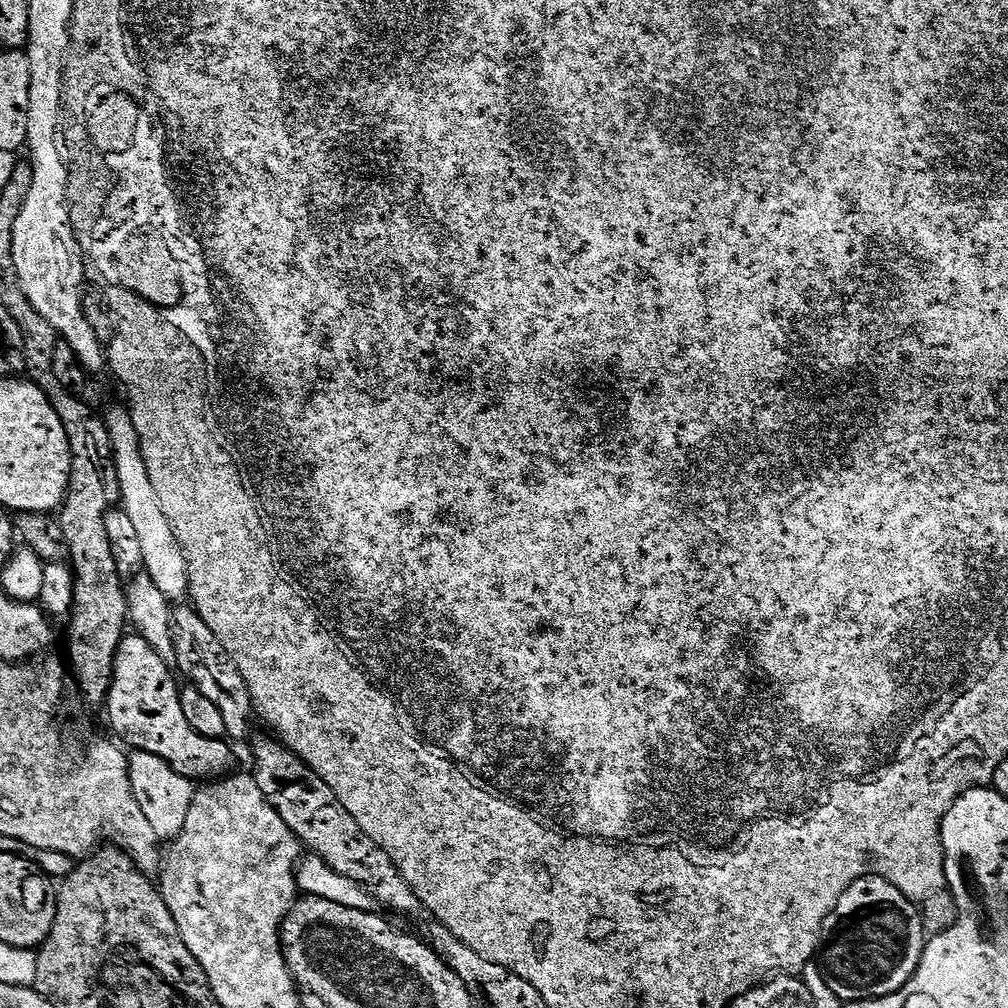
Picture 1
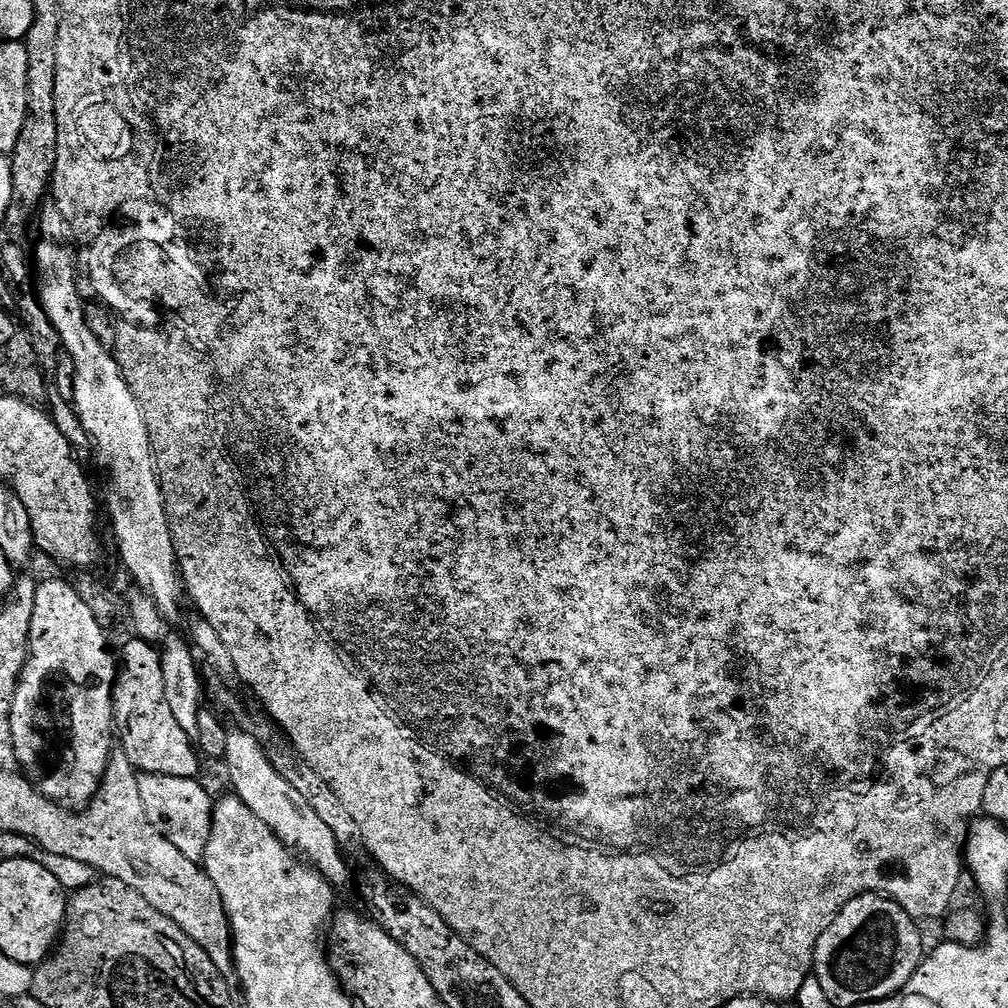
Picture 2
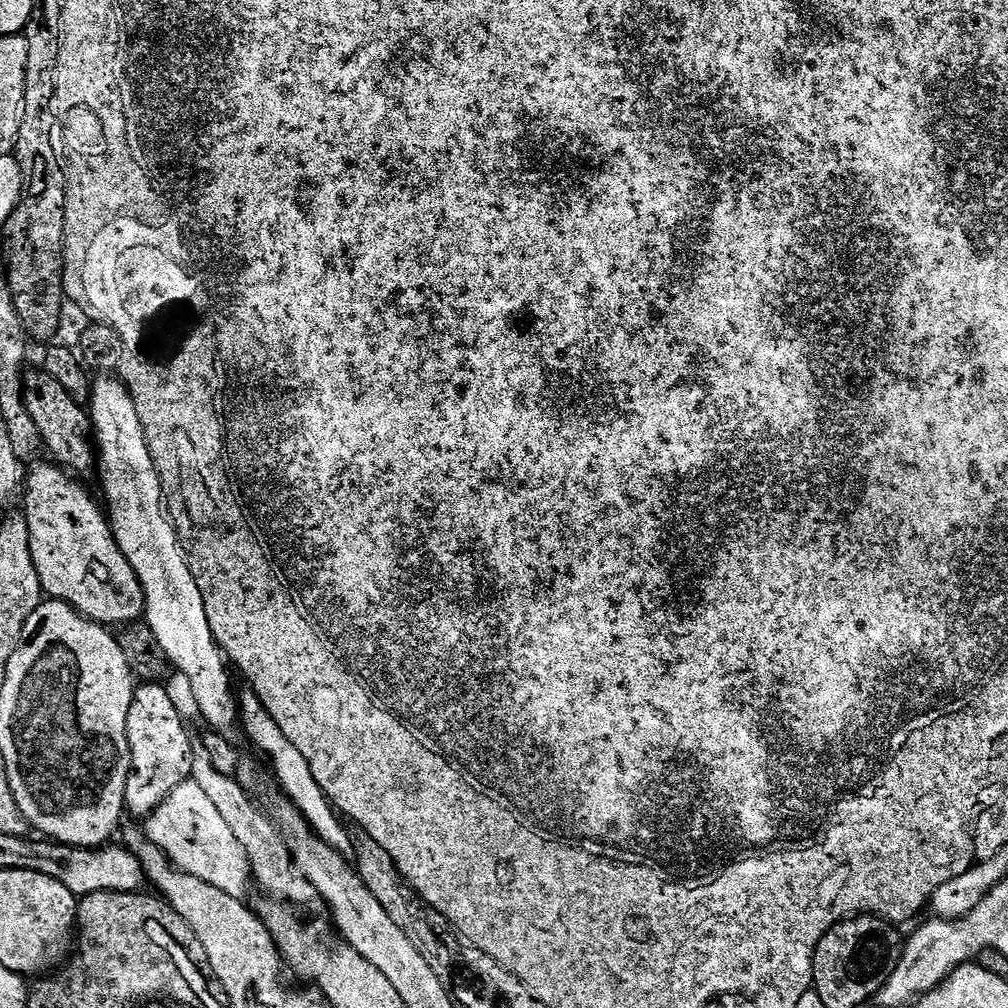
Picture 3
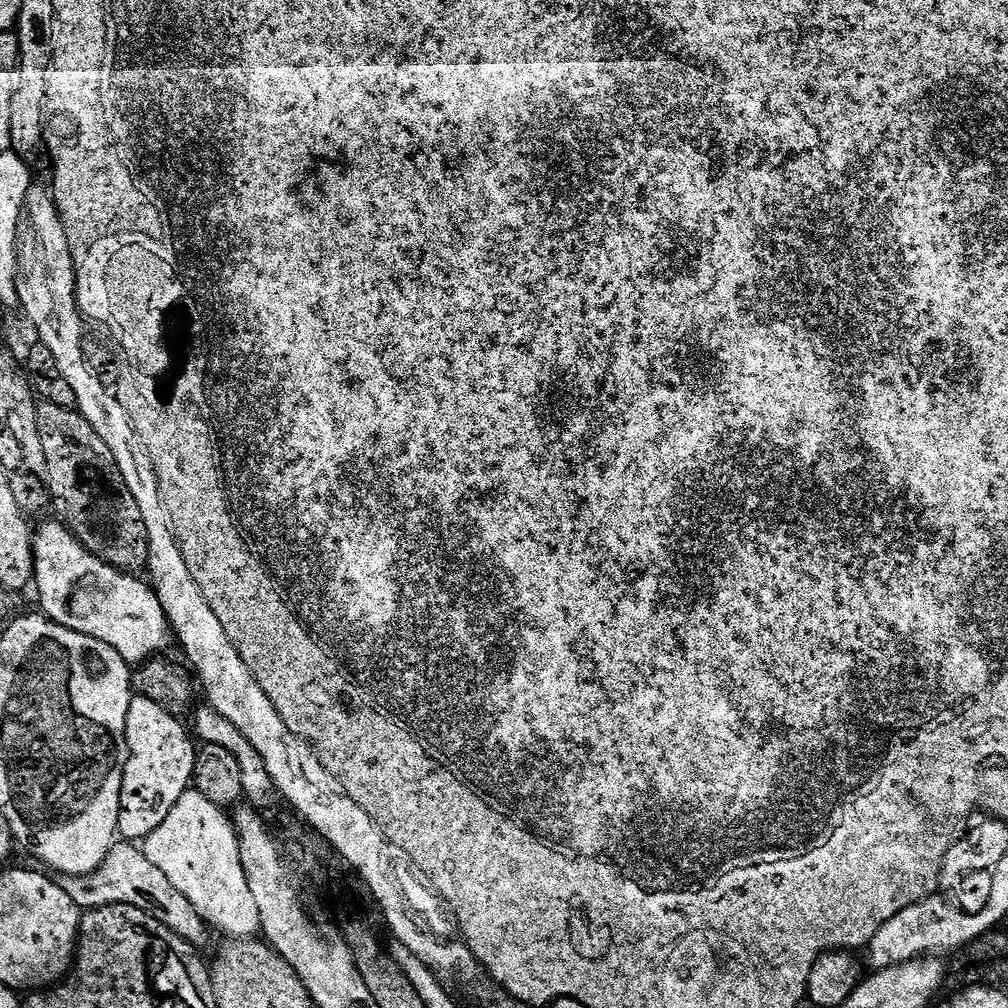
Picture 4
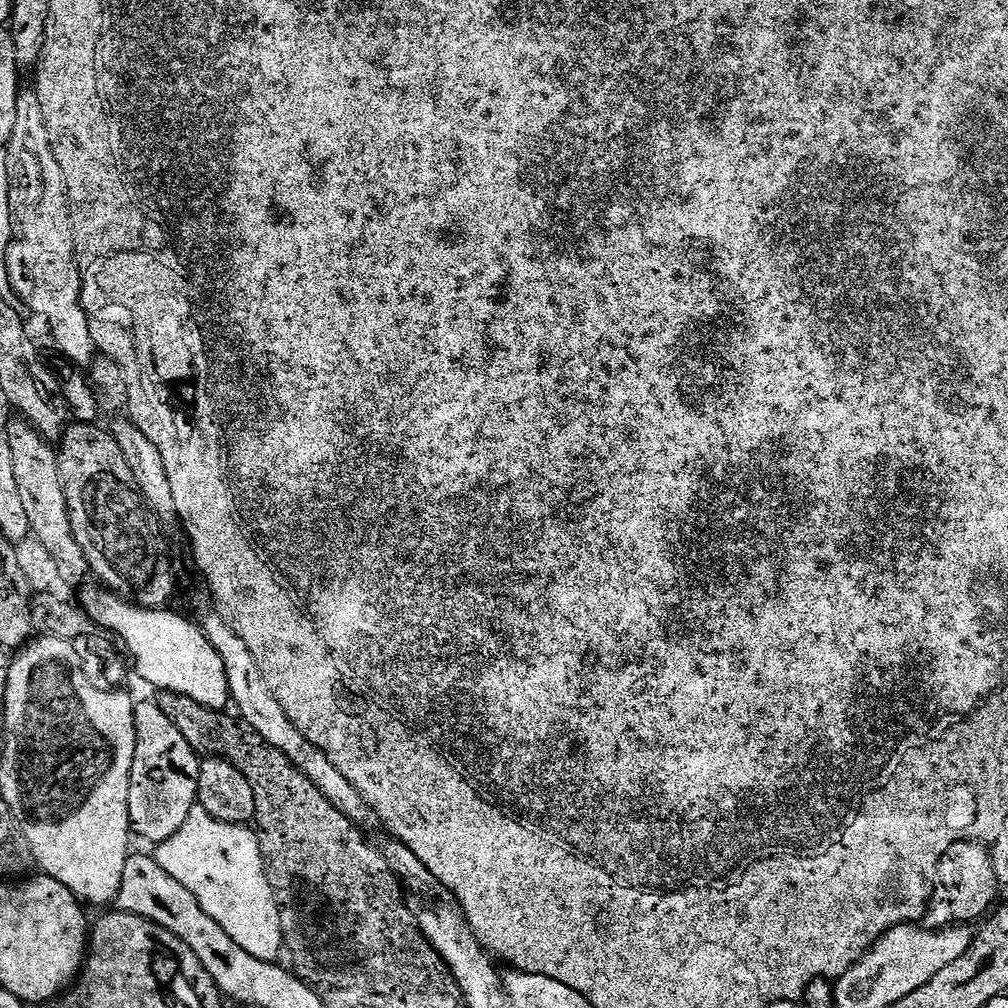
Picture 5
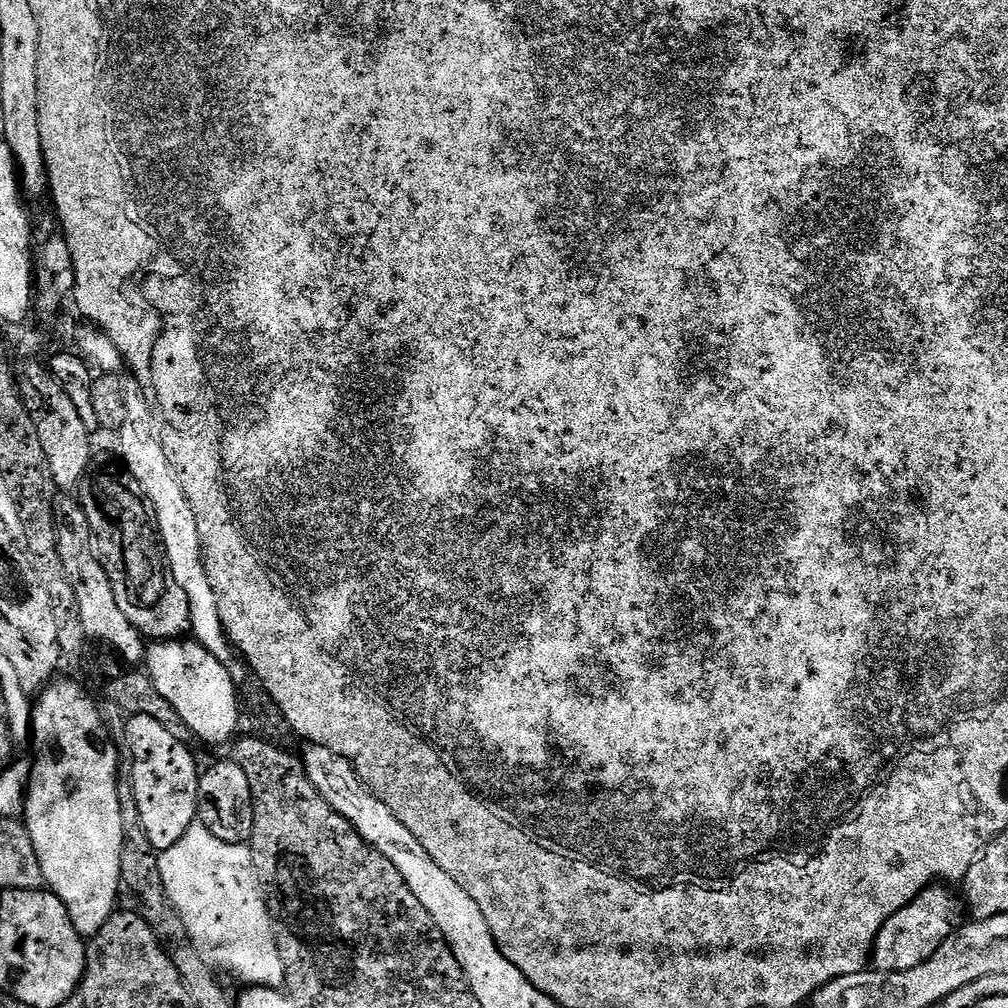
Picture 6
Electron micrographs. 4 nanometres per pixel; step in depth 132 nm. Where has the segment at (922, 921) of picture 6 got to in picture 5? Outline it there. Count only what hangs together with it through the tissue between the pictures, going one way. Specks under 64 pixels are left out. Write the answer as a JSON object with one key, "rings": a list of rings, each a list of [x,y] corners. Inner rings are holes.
{"rings":[[[979,841],[955,843],[939,860],[933,876],[932,898],[925,911],[925,927],[932,931],[966,926],[985,917],[993,907],[998,886],[992,866],[991,851]]]}

